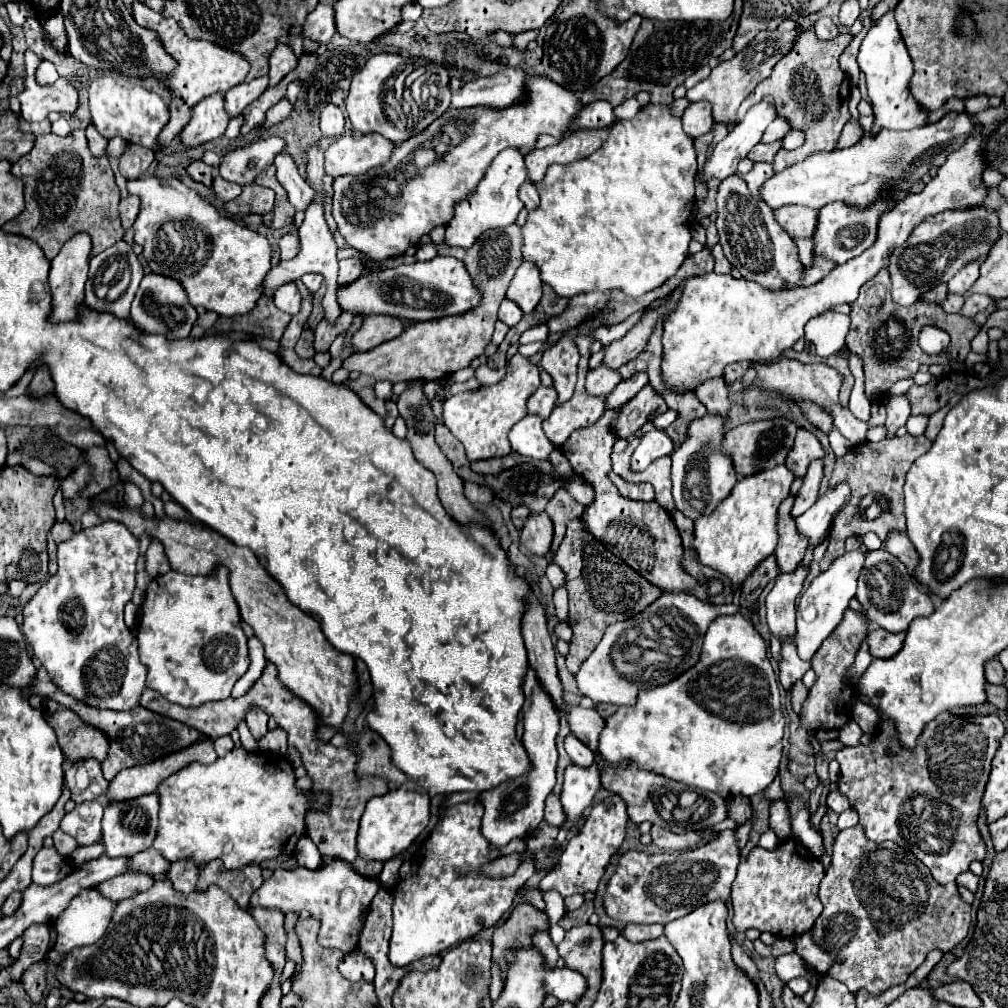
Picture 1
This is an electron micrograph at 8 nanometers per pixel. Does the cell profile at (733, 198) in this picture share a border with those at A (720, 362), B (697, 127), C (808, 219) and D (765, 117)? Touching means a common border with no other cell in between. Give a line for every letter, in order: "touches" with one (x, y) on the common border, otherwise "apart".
A: touches (769, 290)
B: apart
C: touches (781, 227)
D: touches (729, 175)

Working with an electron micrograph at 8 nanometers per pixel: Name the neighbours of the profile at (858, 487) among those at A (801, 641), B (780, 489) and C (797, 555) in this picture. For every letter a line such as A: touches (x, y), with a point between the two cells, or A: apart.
A: touches (834, 560)
B: apart
C: apart

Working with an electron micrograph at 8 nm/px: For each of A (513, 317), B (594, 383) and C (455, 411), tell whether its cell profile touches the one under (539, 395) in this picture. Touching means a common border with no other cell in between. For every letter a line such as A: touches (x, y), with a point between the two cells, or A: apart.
A: apart
B: apart
C: touches (530, 395)

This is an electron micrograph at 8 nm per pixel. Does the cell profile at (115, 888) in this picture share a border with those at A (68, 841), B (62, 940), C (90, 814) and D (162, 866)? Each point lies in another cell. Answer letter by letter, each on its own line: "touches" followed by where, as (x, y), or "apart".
A: apart
B: touches (104, 895)
C: apart
D: touches (141, 871)

